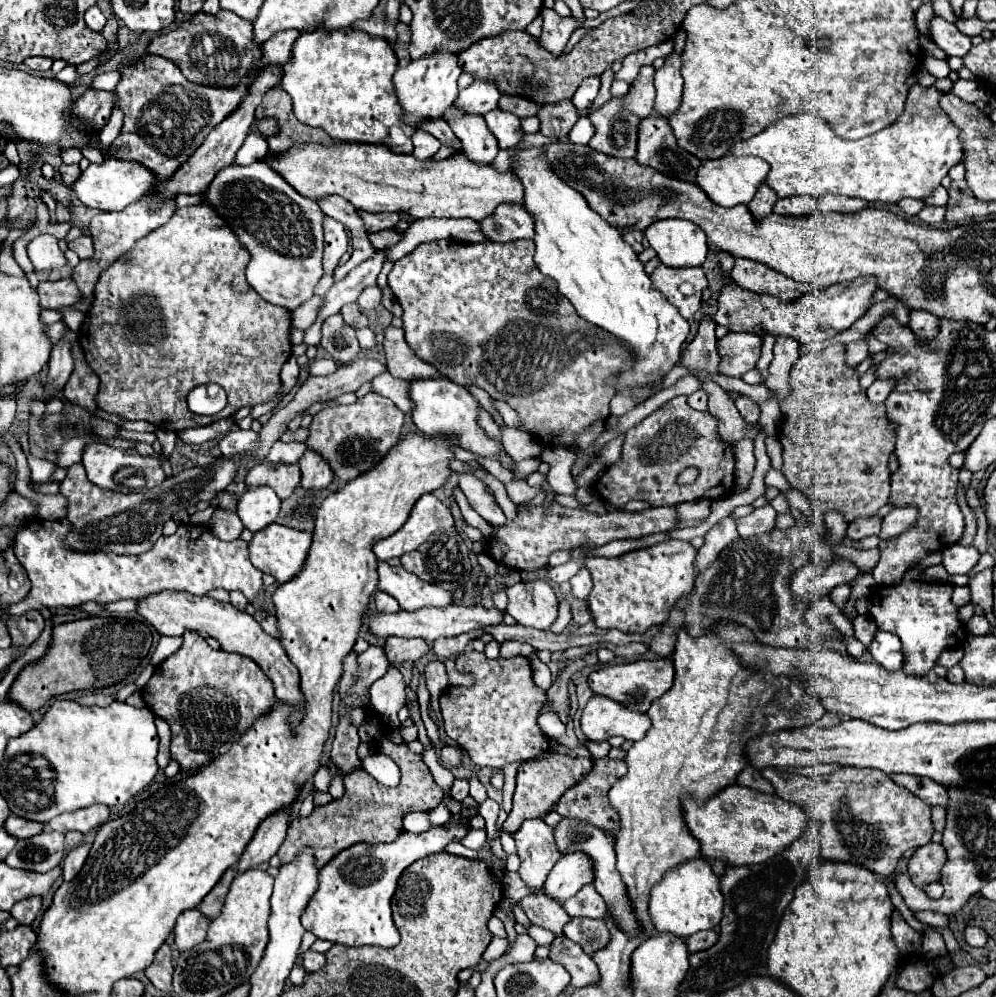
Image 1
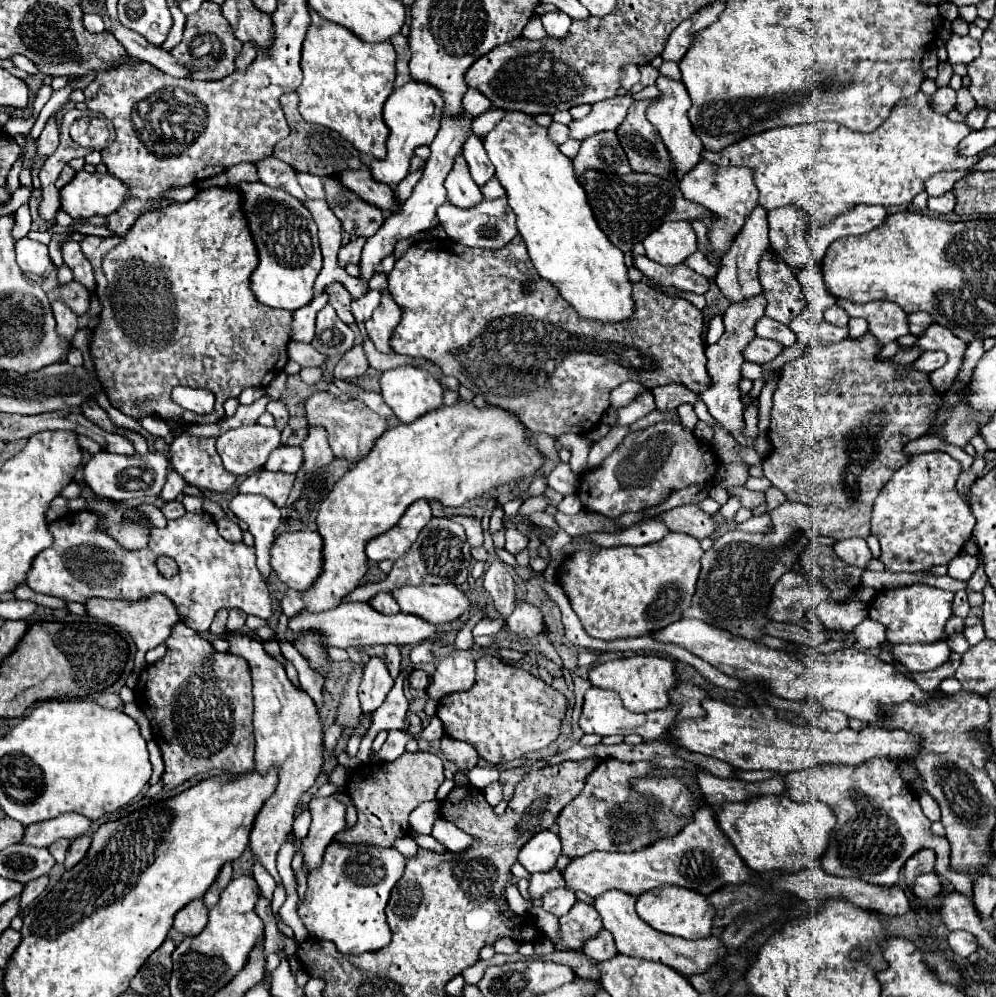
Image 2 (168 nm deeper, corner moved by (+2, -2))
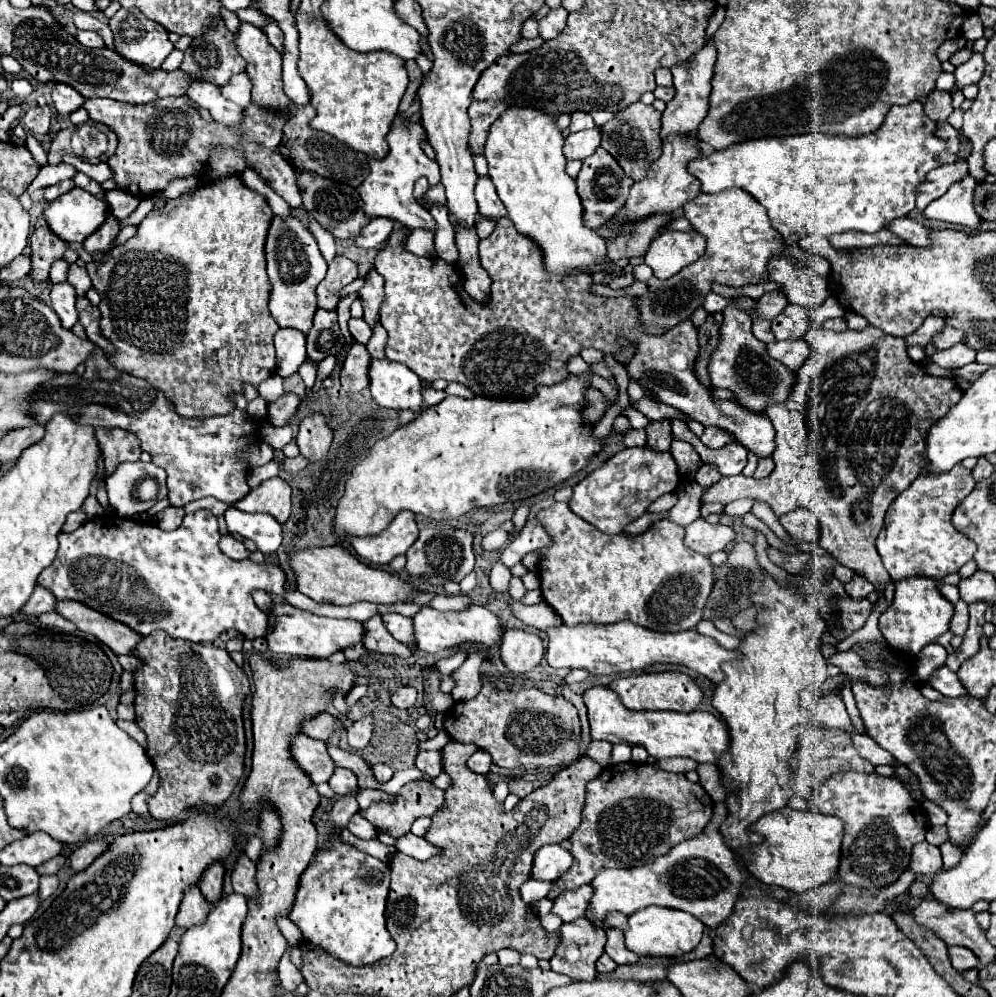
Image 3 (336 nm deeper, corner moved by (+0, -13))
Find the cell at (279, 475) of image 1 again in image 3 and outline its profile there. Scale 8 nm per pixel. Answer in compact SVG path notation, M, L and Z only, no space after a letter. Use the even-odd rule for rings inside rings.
M281 477L267 479L233 507L247 513L267 513L279 523L285 523L291 513L291 487Z

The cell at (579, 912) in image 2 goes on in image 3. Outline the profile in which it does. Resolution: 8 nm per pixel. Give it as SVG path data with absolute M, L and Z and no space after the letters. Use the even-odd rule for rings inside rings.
M585 917L563 923L561 925L561 943L551 959L551 969L563 975L569 975L573 981L593 981L597 971L595 971L595 961L603 955L605 947L605 931Z

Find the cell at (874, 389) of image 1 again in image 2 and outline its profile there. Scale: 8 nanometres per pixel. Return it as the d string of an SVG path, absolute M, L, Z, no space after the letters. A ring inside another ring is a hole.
M923 352L921 358L917 358L913 364L909 364L909 368L915 368L919 372L933 372L937 368L941 368L947 362L947 354L945 352Z

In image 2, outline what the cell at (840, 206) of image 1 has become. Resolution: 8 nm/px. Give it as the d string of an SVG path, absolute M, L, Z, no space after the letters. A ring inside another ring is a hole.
M857 204L851 208L851 212L845 212L843 216L837 216L831 220L831 224L823 224L811 242L811 254L815 262L819 262L825 254L825 250L831 246L831 242L849 236L849 234L865 234L873 228L877 228L887 216L887 210L883 206L865 206Z

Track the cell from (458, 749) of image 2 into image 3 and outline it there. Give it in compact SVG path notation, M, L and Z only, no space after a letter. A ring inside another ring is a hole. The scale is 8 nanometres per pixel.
M479 749L477 753L473 753L473 755L469 757L467 765L469 765L469 769L471 769L471 771L481 773L481 775L487 775L487 773L489 773L489 769L491 769L491 755L489 755L487 751Z

